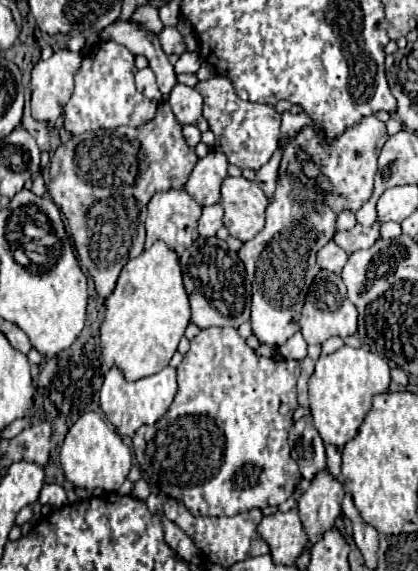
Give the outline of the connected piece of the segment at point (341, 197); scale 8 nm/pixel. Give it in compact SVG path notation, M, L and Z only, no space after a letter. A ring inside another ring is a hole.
M365 116L363 120L359 120L359 124L353 124L351 128L347 128L347 132L343 132L343 136L337 138L329 138L327 132L323 132L321 128L315 128L313 124L303 126L283 148L283 158L281 158L281 166L279 166L279 174L287 174L295 180L299 180L303 186L311 188L313 194L325 202L333 212L343 212L343 210L351 210L353 214L371 198L373 194L373 178L377 172L377 156L383 148L383 144L387 142L387 130L385 124L381 120L377 120L375 116ZM299 150L305 150L309 160L319 166L321 174L325 174L325 178L329 178L333 190L325 192L315 178L305 176L303 172L303 164L297 158Z

